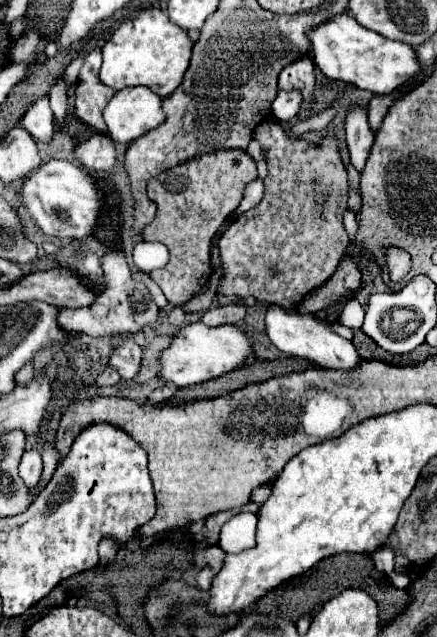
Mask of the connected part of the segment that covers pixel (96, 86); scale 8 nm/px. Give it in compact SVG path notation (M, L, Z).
M100 47L92 49L84 59L84 65L78 75L78 87L74 93L74 113L84 125L96 129L98 133L110 135L102 119L102 109L114 97L114 91L106 87L98 77L100 61L102 61Z

